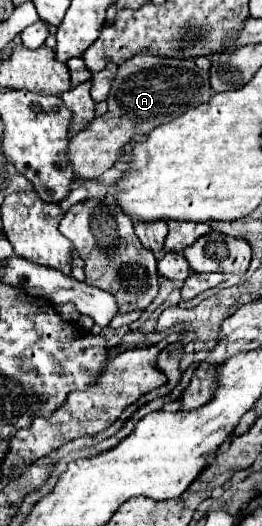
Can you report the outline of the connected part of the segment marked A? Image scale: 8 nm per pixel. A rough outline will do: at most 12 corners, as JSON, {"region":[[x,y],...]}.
{"region":[[139,52],[107,114],[71,138],[75,176],[99,178],[133,136],[207,102],[195,60]]}

